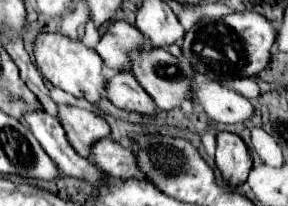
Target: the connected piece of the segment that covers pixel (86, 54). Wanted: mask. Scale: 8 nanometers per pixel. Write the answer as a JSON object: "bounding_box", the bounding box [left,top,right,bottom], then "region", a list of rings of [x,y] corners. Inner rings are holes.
{"bounding_box":[34,32,106,102],"region":[[[40,32],[34,40],[34,58],[36,58],[36,66],[40,68],[42,76],[50,80],[52,86],[62,88],[64,92],[76,98],[98,102],[106,86],[106,76],[102,74],[102,58],[94,50],[86,48],[80,40],[66,38],[58,32]]]}

